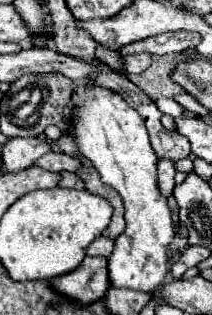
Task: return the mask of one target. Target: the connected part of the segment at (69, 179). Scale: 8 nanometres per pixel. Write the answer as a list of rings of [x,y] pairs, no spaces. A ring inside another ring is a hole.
[[[61,173],[61,187],[67,187],[67,189],[85,189],[85,185],[83,185],[83,181],[75,175],[75,173]]]

